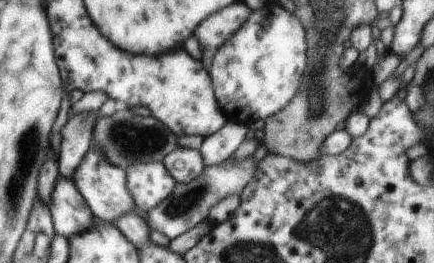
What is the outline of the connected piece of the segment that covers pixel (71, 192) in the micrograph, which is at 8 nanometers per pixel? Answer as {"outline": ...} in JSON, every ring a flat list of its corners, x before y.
{"outline":[[58,177,49,206,57,231,69,239,96,224,97,217,71,178]]}

